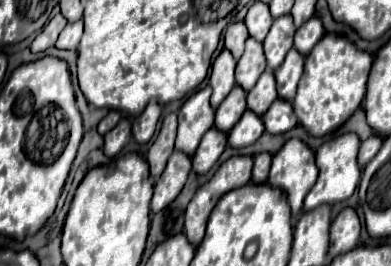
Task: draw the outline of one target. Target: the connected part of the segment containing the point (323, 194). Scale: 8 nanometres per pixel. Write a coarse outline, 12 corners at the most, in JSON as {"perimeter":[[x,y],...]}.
{"perimeter":[[344,133],[316,151],[304,211],[348,199],[360,181],[360,139]]}

